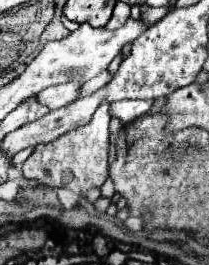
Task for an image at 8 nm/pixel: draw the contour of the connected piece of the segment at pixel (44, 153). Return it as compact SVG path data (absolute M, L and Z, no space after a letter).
M101 101L93 119L57 137L55 141L37 145L31 157L23 165L23 175L29 179L37 179L49 187L67 187L75 193L85 193L91 187L101 187L107 179L107 155L109 155L109 101Z

